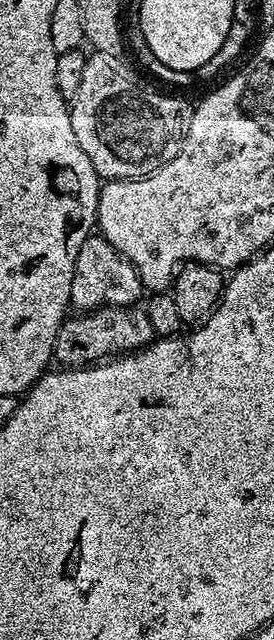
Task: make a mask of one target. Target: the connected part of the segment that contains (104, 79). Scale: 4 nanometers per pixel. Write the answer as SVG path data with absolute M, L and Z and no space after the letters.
M94 51L87 54L80 90L69 104L76 141L80 141L80 149L88 153L88 161L92 161L99 180L102 181L141 179L168 165L168 161L172 161L172 157L180 153L194 116L194 107L188 100L177 99L174 95L161 95L158 91L149 91L148 88L141 87L124 64L122 59L112 57L112 53Z

